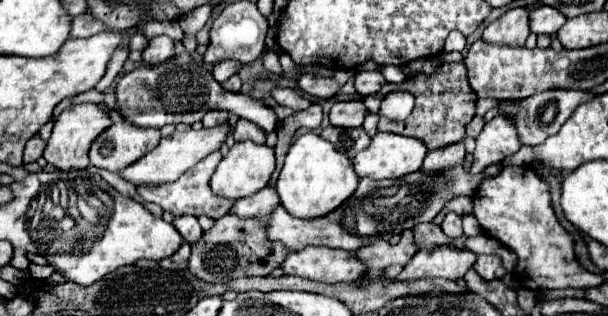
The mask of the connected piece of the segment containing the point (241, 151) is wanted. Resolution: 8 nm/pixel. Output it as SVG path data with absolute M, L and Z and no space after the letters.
M237 142L229 148L229 152L221 158L221 162L217 164L217 170L211 176L211 190L221 196L221 198L229 198L229 200L237 200L237 198L245 198L245 196L253 196L255 192L263 190L271 178L275 170L275 156L273 156L273 148L265 146L265 144L253 144L253 142Z

